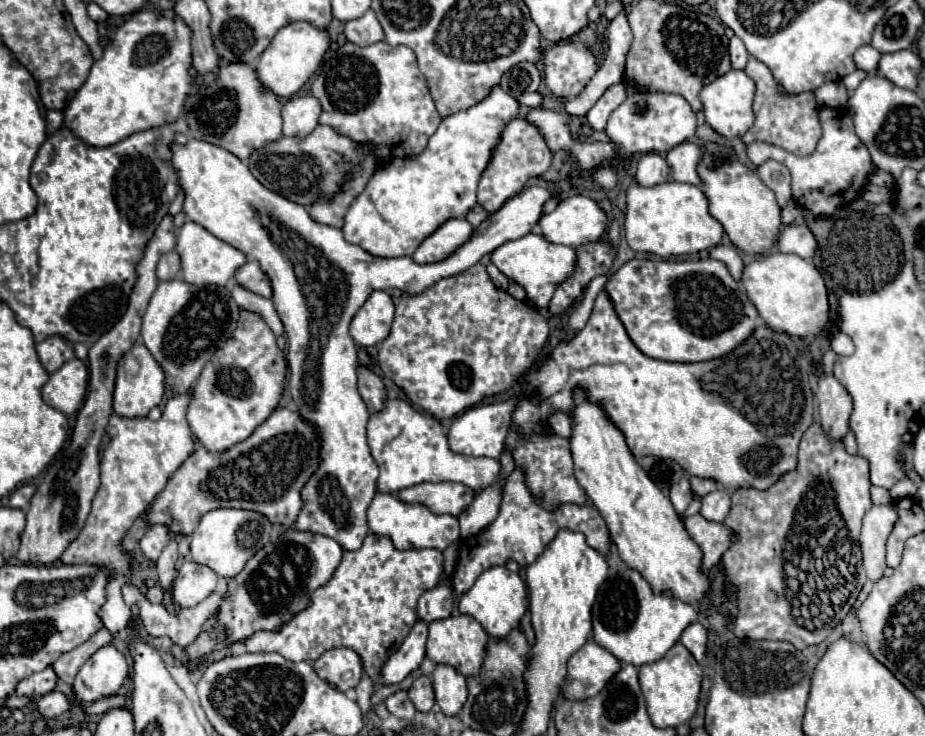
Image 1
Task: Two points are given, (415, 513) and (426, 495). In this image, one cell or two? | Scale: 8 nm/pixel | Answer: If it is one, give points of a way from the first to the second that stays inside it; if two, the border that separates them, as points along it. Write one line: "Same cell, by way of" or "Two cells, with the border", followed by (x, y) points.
Two cells, with the border (397, 495), (402, 502), (422, 504), (422, 506), (426, 506), (434, 514), (451, 514), (458, 517)

